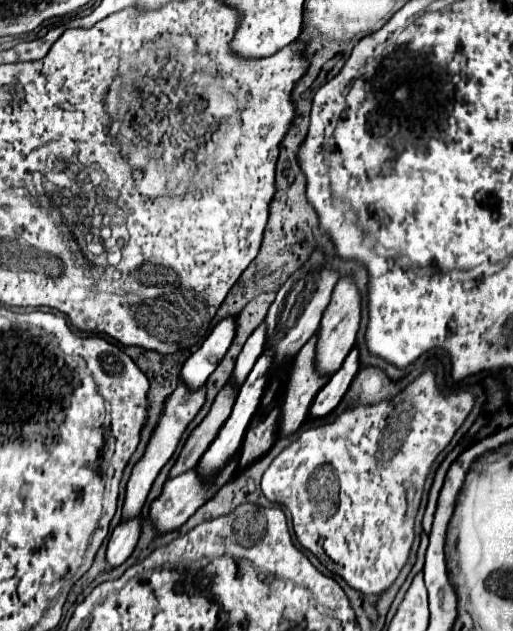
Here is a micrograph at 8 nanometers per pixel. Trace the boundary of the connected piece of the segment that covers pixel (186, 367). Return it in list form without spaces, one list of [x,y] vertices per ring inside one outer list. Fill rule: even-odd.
[[[223,319],[203,341],[203,345],[183,363],[179,381],[187,381],[191,389],[197,389],[199,385],[205,385],[207,377],[215,371],[223,355],[227,353],[231,341],[235,335],[235,319]]]

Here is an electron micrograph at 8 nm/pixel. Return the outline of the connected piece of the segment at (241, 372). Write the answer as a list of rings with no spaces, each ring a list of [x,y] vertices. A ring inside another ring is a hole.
[[[265,325],[257,327],[255,333],[251,333],[251,337],[247,339],[243,351],[239,353],[237,357],[237,363],[235,363],[235,369],[229,377],[229,381],[235,381],[235,387],[239,389],[239,385],[243,385],[243,381],[247,379],[247,373],[251,371],[251,367],[255,365],[257,357],[261,355],[263,351],[263,341],[265,341]]]

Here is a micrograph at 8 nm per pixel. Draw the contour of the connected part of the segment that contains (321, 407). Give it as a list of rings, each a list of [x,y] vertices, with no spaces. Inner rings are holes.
[[[353,349],[347,359],[343,361],[341,369],[337,373],[333,373],[333,377],[327,381],[327,385],[315,395],[311,409],[309,409],[309,419],[317,419],[317,417],[325,417],[329,415],[341,401],[341,397],[345,395],[349,383],[353,381],[355,373],[359,367],[359,353],[357,349]]]

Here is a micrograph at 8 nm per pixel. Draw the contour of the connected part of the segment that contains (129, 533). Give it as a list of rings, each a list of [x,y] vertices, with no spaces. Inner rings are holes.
[[[135,517],[127,523],[119,523],[109,539],[107,545],[107,553],[105,553],[105,561],[109,565],[109,569],[119,567],[135,549],[137,539],[139,539],[139,527],[141,527],[141,519]]]

